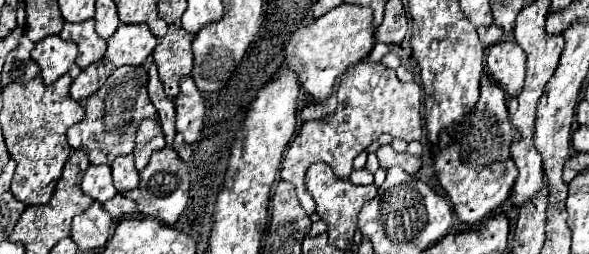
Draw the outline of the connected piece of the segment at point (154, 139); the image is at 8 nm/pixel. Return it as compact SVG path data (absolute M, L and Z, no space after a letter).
M146 119L138 125L138 133L136 133L136 147L134 147L134 159L136 159L136 169L142 171L148 161L150 155L156 149L162 149L166 145L164 135L162 135L162 127L158 121Z

